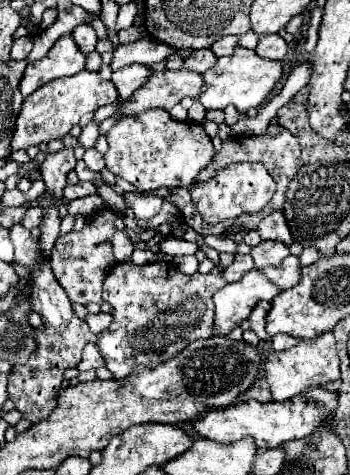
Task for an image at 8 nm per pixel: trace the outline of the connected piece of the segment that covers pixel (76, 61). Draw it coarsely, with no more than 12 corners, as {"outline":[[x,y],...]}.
{"outline":[[63,36],[43,60],[27,64],[23,98],[55,78],[75,76],[85,56]]}

